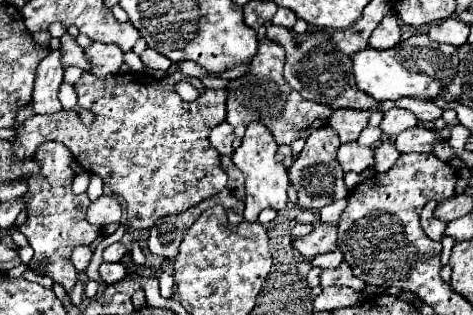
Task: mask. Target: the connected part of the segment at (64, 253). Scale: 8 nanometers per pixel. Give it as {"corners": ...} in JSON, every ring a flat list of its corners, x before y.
{"corners":[[62,143,40,145,32,161,40,165,40,171,26,175,22,179,16,179,16,183,28,185,28,191,24,195,24,199,30,199,26,207,28,219,20,227,20,231,26,235,30,247,34,249,30,269,34,273,52,277,66,291,72,291,72,287,76,285,76,269,70,263,70,253,76,245,90,245,100,235,102,229,96,225,90,225,84,217,90,205,88,195,72,193,72,179,74,179,74,171,70,169,72,153]]}

